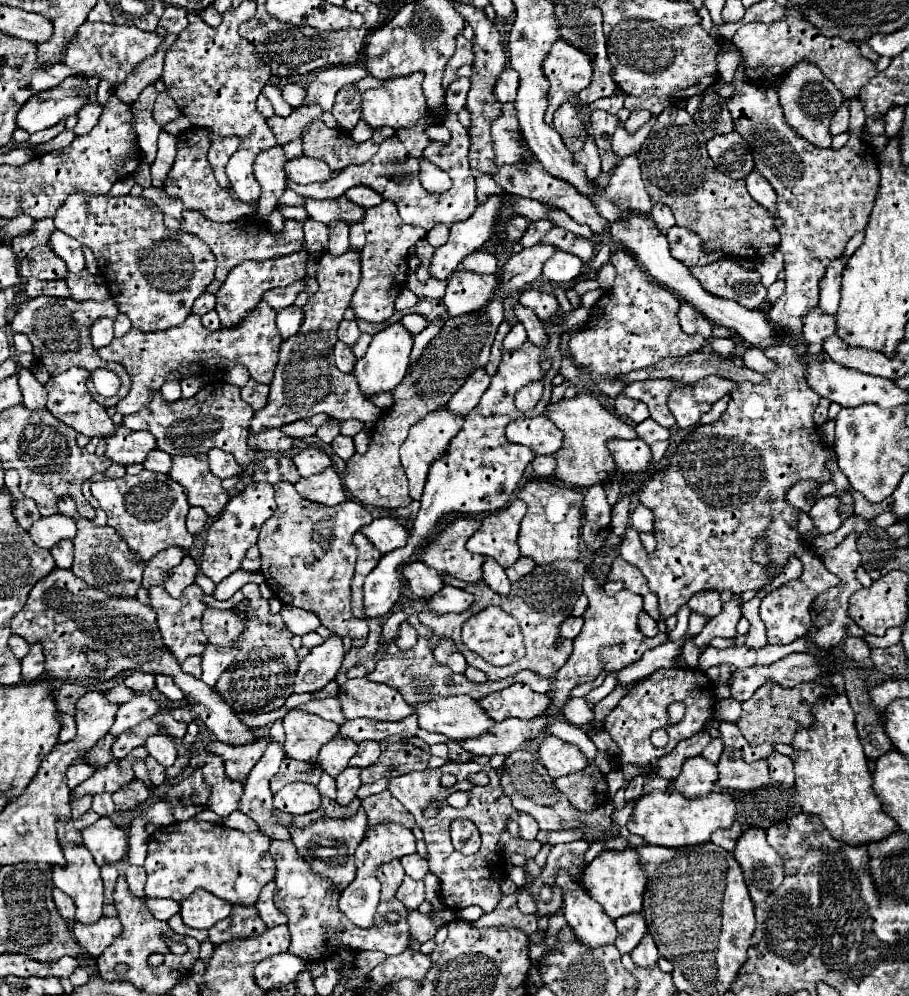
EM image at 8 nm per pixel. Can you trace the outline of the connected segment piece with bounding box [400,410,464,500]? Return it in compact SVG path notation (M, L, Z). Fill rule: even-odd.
M448 410L442 412L432 412L426 418L422 418L420 422L416 422L410 428L410 434L406 438L406 442L400 446L400 460L402 460L402 468L408 476L408 484L410 484L410 496L412 500L420 500L424 484L426 484L426 476L428 476L428 468L434 460L440 460L446 454L446 448L450 444L450 440L458 434L458 430L462 428L462 418L450 414Z

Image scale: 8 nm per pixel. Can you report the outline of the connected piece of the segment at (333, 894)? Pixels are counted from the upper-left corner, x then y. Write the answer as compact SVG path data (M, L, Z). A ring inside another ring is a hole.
M272 840L270 844L272 858L276 862L276 894L274 904L278 910L282 910L288 916L288 928L292 934L290 952L304 958L304 962L316 962L324 960L326 956L332 956L338 946L352 948L356 952L362 950L380 950L384 954L400 954L408 948L410 932L406 922L406 908L396 898L390 902L382 902L382 910L376 912L376 924L368 930L354 926L344 918L344 914L338 910L338 896L340 892L332 890L330 882L314 872L310 872L310 866L304 862L302 856L298 856L292 842L280 842ZM388 912L398 912L400 920L396 924L388 922L384 916Z

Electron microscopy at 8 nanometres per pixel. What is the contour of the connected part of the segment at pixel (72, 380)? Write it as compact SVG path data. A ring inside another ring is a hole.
M70 368L64 374L50 376L50 380L46 382L46 390L48 390L48 404L46 404L46 408L58 420L62 420L64 424L68 424L70 428L74 428L76 432L80 432L84 436L102 436L102 438L112 436L116 424L106 414L106 408L90 398L90 394L86 390L86 380L88 378L90 378L90 374L84 372L84 368Z

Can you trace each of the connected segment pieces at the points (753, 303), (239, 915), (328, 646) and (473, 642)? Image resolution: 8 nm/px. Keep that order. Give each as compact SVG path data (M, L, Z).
M732 258L694 266L690 272L700 280L704 290L720 298L730 298L744 308L758 308L766 300L766 288L760 282L760 274L756 270L740 268Z
M234 906L230 916L226 920L220 920L220 924L214 924L208 932L210 932L210 942L216 946L234 938L256 936L260 932L266 932L266 926L260 920L256 908Z
M330 634L320 646L314 646L310 654L300 662L296 670L294 692L316 692L324 688L340 670L344 658L342 638Z
M486 608L478 614L474 614L462 628L462 642L476 652L478 656L482 656L486 662L494 664L494 666L506 666L512 664L516 660L520 660L524 656L524 642L520 636L520 626L516 624L516 620L512 616L508 616L508 612L500 610L500 608Z

